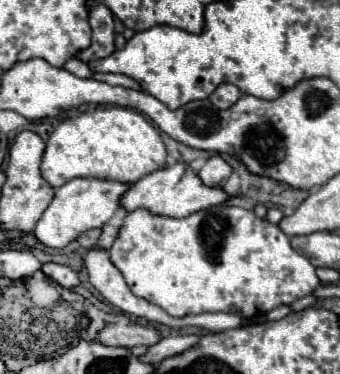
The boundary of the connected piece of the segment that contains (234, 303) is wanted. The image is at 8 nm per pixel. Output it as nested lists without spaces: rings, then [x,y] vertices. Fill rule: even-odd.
[[[215,205],[183,219],[161,217],[147,209],[137,209],[125,217],[109,255],[137,297],[159,305],[173,317],[225,311],[249,319],[253,315],[265,315],[275,307],[291,305],[293,301],[311,295],[321,285],[311,261],[289,245],[289,237],[277,225],[259,219],[253,211],[241,207]]]

